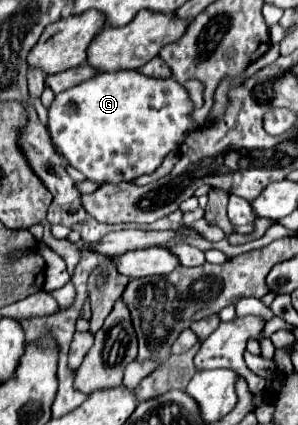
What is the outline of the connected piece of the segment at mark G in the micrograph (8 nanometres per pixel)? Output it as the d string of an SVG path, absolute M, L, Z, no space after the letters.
M135 69L97 73L59 95L49 107L49 133L55 149L97 185L133 181L153 173L163 159L183 145L183 139L199 125L193 119L195 105L181 83L147 77Z

